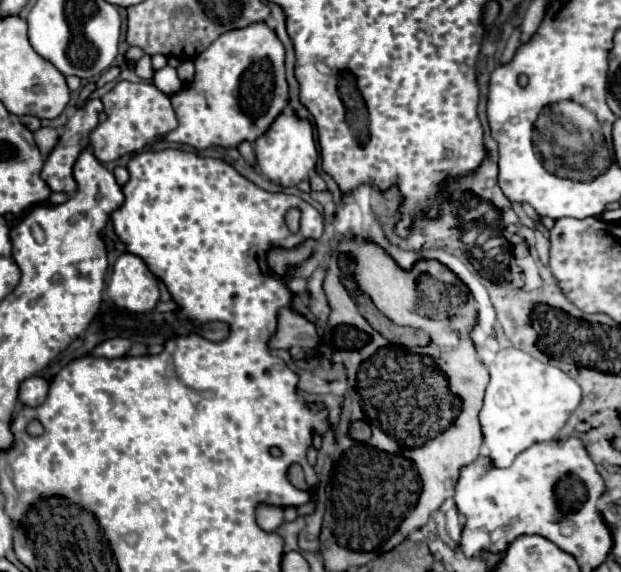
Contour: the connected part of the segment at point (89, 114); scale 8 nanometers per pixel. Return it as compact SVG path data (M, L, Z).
M90 99L84 107L80 107L66 123L64 133L58 139L58 145L52 149L50 157L42 167L42 179L50 185L52 191L70 191L78 189L72 167L82 151L90 149L90 131L98 125L98 115L104 105L100 99Z

